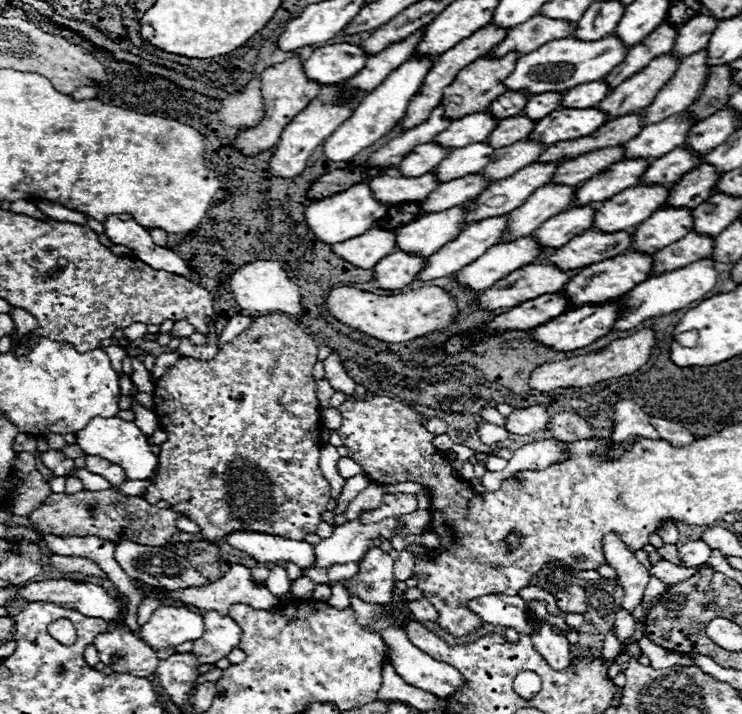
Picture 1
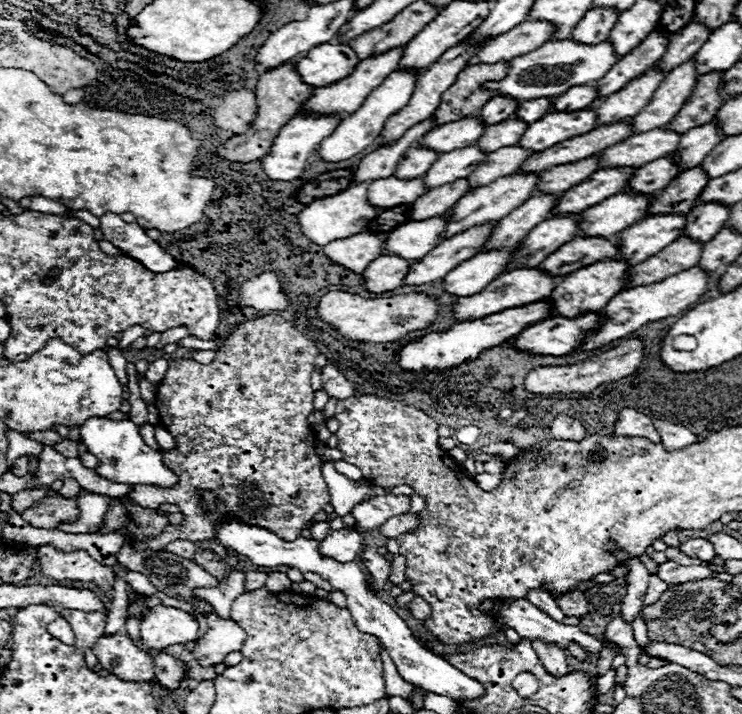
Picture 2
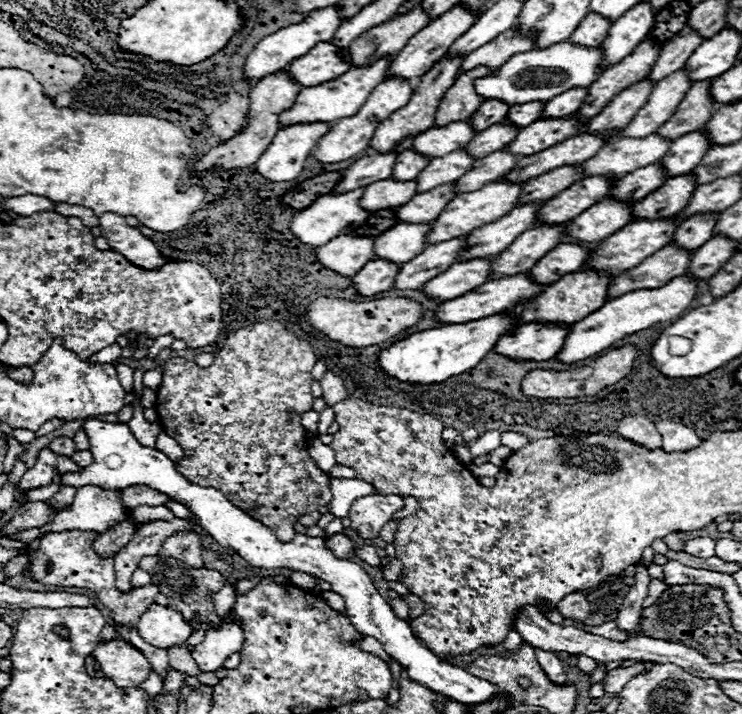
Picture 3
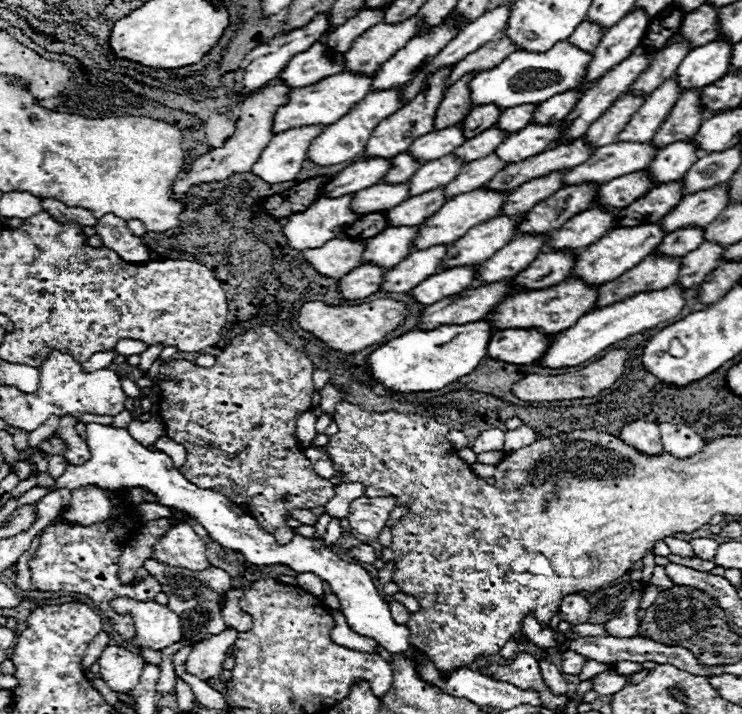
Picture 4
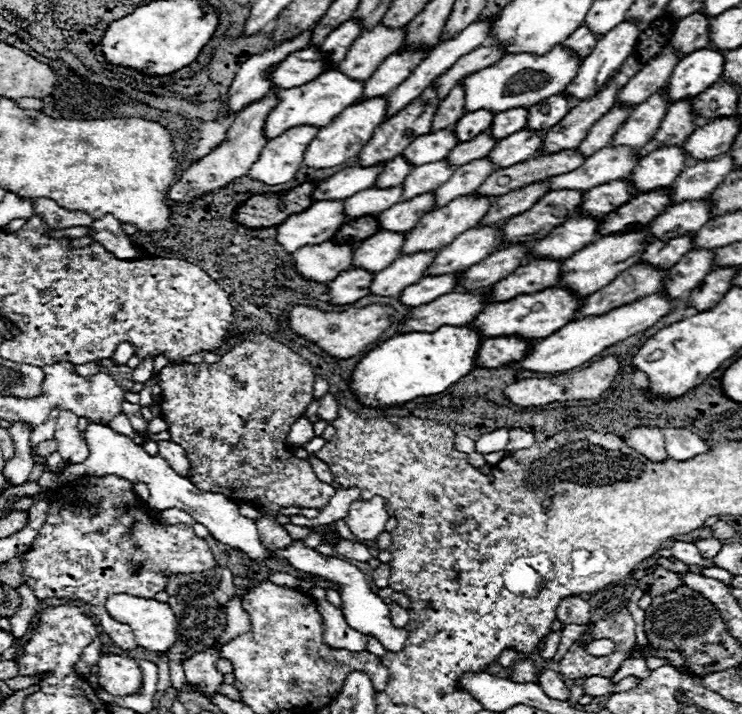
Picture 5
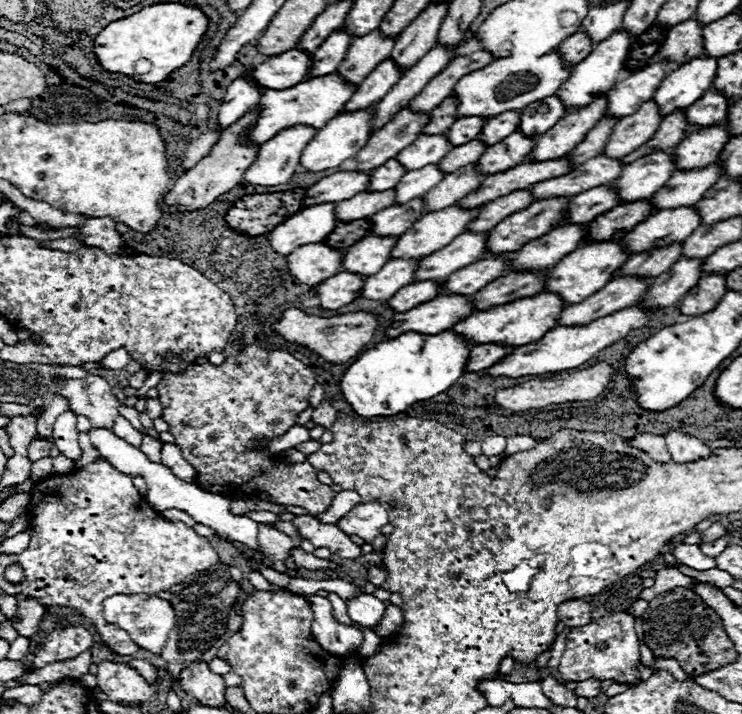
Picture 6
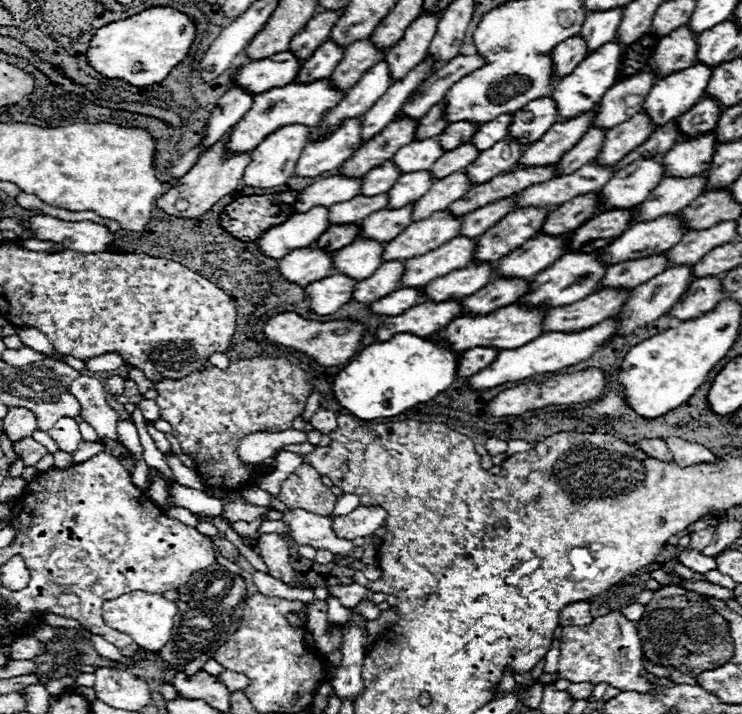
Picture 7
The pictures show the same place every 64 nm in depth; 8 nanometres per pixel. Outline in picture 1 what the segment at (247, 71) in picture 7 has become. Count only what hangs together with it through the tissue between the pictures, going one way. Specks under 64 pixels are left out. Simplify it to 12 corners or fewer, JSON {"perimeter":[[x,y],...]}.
{"perimeter":[[360,46],[314,48],[306,78],[340,84],[366,64]]}

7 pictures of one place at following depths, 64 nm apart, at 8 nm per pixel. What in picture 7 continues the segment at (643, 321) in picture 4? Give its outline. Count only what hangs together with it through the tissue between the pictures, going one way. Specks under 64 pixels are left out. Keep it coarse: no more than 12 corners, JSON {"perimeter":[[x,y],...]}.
{"perimeter":[[608,320],[500,350],[468,378],[474,392],[588,360],[616,330]]}

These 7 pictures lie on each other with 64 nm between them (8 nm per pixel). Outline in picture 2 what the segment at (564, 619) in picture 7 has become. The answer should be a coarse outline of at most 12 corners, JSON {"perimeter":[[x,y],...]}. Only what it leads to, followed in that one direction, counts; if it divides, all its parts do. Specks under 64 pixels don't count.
{"perimeter":[[580,590],[562,594],[558,602],[566,616],[584,618],[588,602]]}

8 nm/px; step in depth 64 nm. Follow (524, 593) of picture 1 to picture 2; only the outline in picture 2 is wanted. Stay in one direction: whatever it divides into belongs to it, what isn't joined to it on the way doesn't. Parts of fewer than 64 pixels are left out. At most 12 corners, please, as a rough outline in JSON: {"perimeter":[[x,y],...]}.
{"perimeter":[[540,589],[530,590],[526,598],[554,620],[565,615],[555,598]]}

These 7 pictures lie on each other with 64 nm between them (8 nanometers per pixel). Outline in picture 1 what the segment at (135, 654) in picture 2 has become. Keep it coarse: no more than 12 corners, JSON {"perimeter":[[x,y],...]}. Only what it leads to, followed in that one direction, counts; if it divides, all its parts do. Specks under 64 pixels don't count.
{"perimeter":[[126,626],[100,634],[94,648],[112,672],[150,678],[158,666]]}

